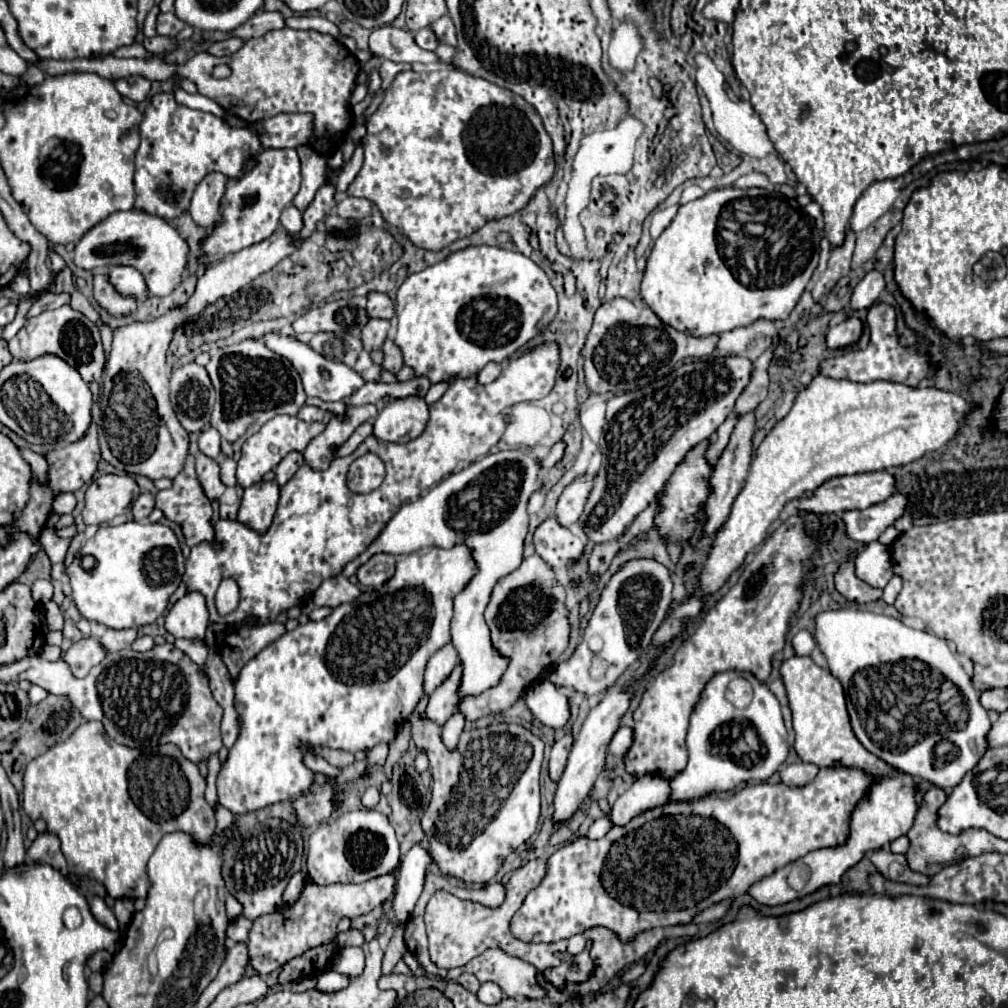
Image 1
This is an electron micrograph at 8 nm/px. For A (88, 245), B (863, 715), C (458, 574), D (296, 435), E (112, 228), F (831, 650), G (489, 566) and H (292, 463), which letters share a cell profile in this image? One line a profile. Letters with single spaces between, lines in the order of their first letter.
A E
B F
C
D
G
H

